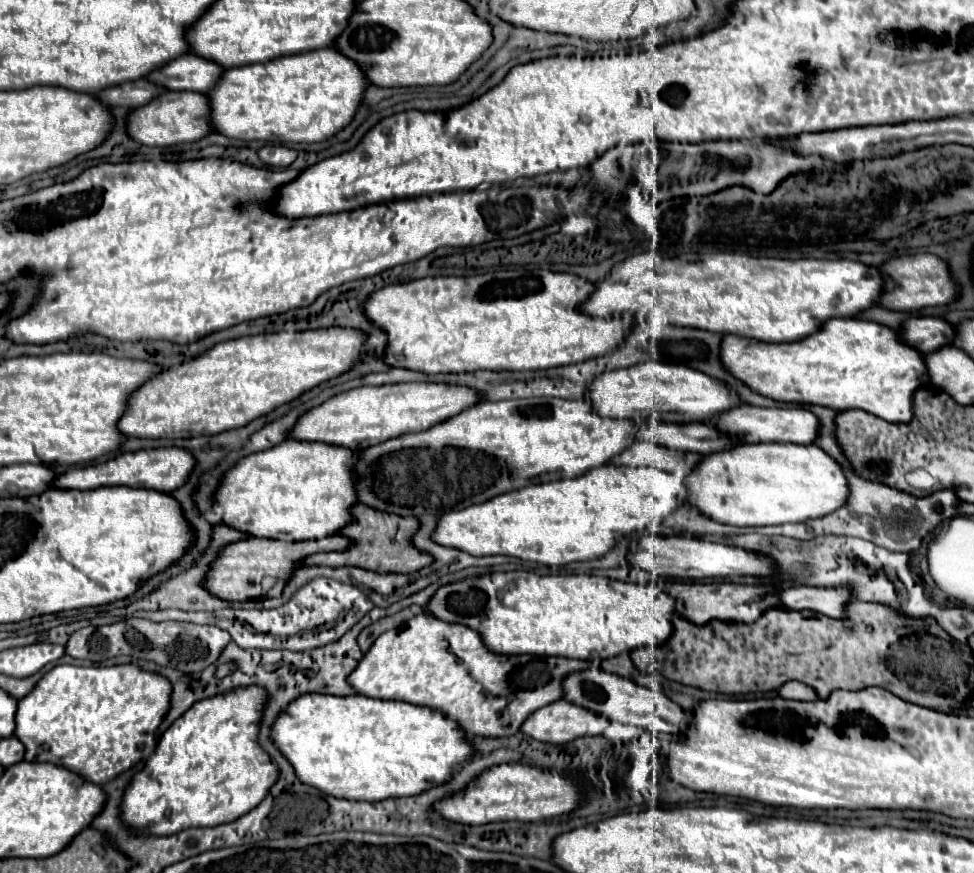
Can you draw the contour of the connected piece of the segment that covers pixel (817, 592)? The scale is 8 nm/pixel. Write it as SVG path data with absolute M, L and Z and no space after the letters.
M786 586L786 588L780 588L778 600L782 608L814 610L826 616L840 618L844 612L844 606L850 602L850 592L844 588Z

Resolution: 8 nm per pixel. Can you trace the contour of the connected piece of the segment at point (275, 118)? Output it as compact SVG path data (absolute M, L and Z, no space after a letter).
M324 48L296 56L282 56L266 64L250 64L230 68L224 72L220 84L208 92L212 104L212 124L216 132L240 140L266 140L266 142L324 142L346 128L358 106L364 102L368 78L360 74L360 66L352 58L344 58L340 50Z

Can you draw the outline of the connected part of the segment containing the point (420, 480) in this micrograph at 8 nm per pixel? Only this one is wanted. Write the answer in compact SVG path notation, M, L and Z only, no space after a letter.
M526 398L480 402L426 432L404 434L360 450L360 464L356 466L358 502L398 516L422 516L426 510L462 510L510 490L562 478L576 478L592 468L608 464L636 440L636 430L640 430L642 424L644 422L636 420L604 418L594 412L588 400Z

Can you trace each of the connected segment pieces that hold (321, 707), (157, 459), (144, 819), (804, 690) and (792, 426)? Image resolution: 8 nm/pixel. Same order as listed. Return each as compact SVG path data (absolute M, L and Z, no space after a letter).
M302 694L292 700L272 724L272 742L292 764L300 782L336 794L348 800L384 800L398 796L414 796L450 778L454 764L468 762L472 746L462 730L448 718L430 708L414 706L408 702L376 700L360 694L352 696L324 696Z
M150 448L150 450L138 450L138 452L124 452L116 458L110 458L108 462L86 466L80 470L68 470L66 474L60 474L60 478L54 482L58 488L76 488L76 490L88 490L88 488L100 488L100 486L132 486L132 488L154 488L162 492L174 492L180 486L184 486L196 466L196 458L186 448Z
M250 686L220 694L216 698L200 700L188 712L184 712L162 734L156 752L144 760L144 768L136 772L126 786L120 802L120 820L126 826L132 826L132 830L140 830L140 834L148 832L166 836L188 828L212 828L216 824L228 824L258 806L278 776L276 764L272 764L268 754L256 744L264 700L264 690Z
M796 680L786 682L778 690L778 694L788 700L816 700L818 698L818 694L816 694L816 690L812 690L812 686L806 686L804 682L796 682Z
M738 406L728 410L714 420L718 430L732 434L742 442L792 442L792 444L812 444L820 434L820 420L804 408L760 408L760 406Z

